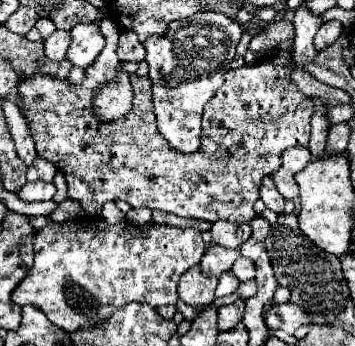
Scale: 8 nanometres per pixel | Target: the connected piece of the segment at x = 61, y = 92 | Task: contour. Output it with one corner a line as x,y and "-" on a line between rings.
111,18
101,20
101,32
105,34
105,48
93,62
89,70
85,70
85,80
81,86
73,88
69,82
59,82
45,74
35,74
27,80
19,82
19,94
23,98
25,110
23,116
29,122
29,128
35,138
37,154
49,162
53,162
65,176
69,186
69,198
81,202
85,215
97,217
105,202
109,200
125,200
131,208
159,208
177,216
197,218
197,220
229,220
229,222
251,222
255,214
255,202
259,198
261,180
275,170
281,168
281,154
293,146
309,144
309,122
313,116
313,100
301,94
291,78
287,66
291,64
285,52
277,50
273,60
261,60
253,68
241,66
237,70
229,70
225,74
225,84
217,90
217,94
205,104
203,110
203,126
201,126
201,150
197,154
181,154
173,150
161,138
157,130
157,116
153,114
151,102
151,80
131,74
133,86
133,106
125,118
117,122
97,122
93,114
93,94
97,86
105,86
117,74
117,38
119,28

